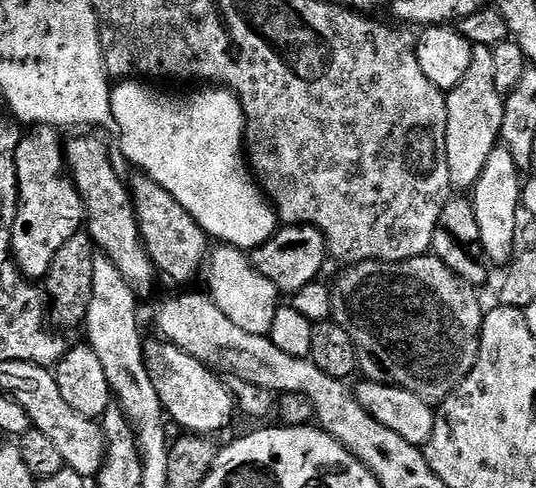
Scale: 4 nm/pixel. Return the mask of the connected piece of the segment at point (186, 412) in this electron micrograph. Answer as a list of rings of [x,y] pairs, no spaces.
[[[155,337],[155,340],[151,341],[151,339],[145,341],[144,345],[144,361],[145,366],[147,367],[147,373],[151,378],[151,383],[154,384],[154,388],[156,394],[159,395],[160,403],[162,405],[162,409],[168,415],[168,418],[172,421],[172,419],[181,427],[182,430],[189,432],[190,434],[199,434],[201,436],[210,436],[215,435],[215,432],[225,428],[231,421],[233,417],[233,409],[235,413],[235,398],[230,390],[226,387],[224,380],[209,366],[202,363],[201,360],[195,359],[194,356],[188,355],[187,352],[183,351],[175,344],[171,344],[169,341],[160,339]]]

